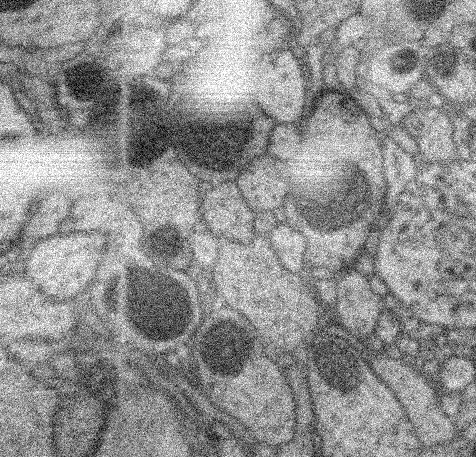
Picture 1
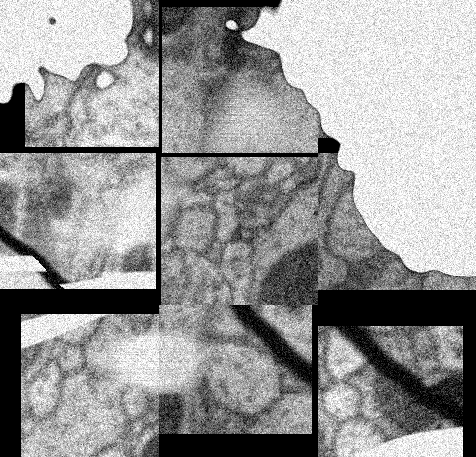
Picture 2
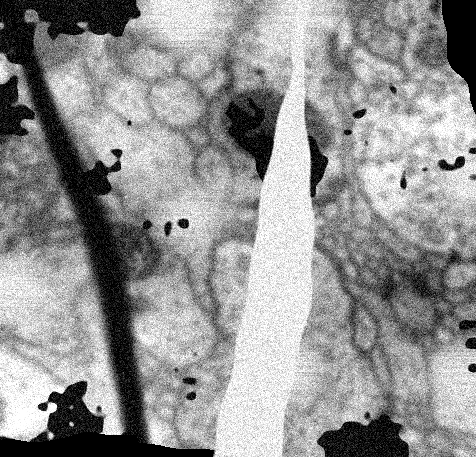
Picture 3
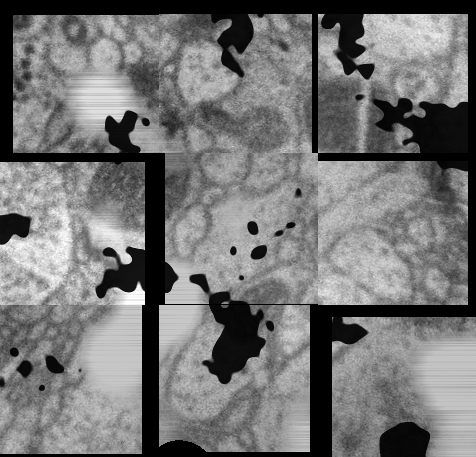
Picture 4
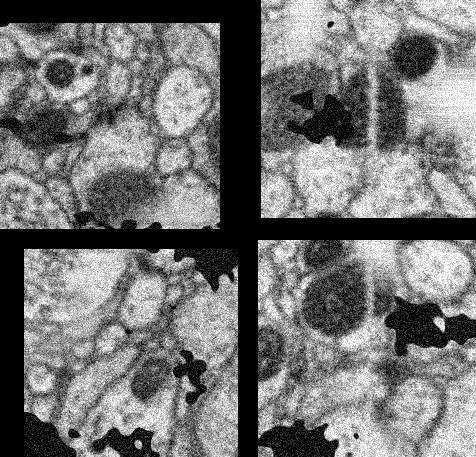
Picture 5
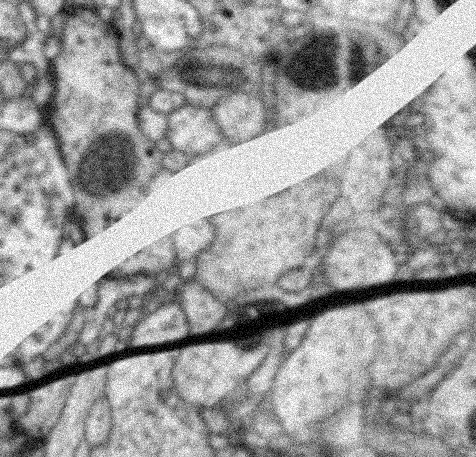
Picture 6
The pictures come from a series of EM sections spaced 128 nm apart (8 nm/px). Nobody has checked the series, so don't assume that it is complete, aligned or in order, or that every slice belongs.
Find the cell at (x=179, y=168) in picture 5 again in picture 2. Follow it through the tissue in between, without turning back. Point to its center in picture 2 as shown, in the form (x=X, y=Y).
(x=340, y=399)

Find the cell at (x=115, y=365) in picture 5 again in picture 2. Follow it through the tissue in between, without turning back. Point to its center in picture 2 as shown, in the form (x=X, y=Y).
(x=49, y=95)

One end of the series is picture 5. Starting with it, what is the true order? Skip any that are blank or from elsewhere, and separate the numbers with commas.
5, 1, 2, 4, 3, 6

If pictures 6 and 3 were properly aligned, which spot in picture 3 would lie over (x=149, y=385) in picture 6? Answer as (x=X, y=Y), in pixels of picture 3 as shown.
(x=309, y=333)

